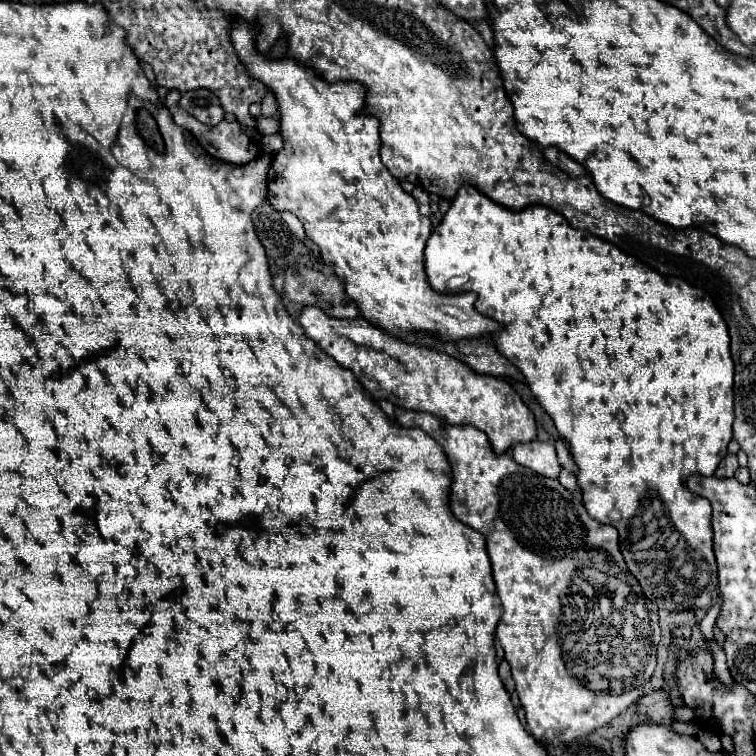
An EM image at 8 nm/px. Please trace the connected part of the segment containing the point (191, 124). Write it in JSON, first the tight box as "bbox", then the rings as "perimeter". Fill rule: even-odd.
{"bbox":[166,95,260,165],"perimeter":[[[168,95],[166,97],[166,105],[168,105],[168,111],[172,113],[174,121],[180,127],[188,129],[212,157],[222,159],[226,163],[234,163],[234,165],[244,165],[244,163],[258,157],[258,153],[260,153],[258,145],[254,145],[240,131],[238,123],[222,121],[216,127],[208,127],[208,125],[196,121],[192,115],[184,113],[184,109],[180,109],[176,105],[174,97],[178,99],[178,95]]]}

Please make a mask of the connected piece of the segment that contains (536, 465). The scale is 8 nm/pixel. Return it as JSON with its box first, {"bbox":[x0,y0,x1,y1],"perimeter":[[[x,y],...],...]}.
{"bbox":[512,441,560,479],"perimeter":[[[530,441],[530,443],[518,443],[512,447],[512,457],[516,463],[556,479],[560,471],[560,463],[556,459],[556,449],[552,443],[546,441]]]}

